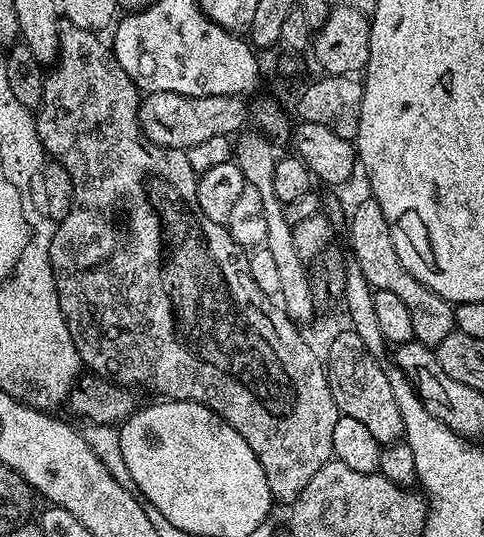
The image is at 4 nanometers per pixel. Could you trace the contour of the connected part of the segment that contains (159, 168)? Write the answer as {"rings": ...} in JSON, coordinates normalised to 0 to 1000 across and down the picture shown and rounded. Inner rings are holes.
{"rings":[[[120,35],[122,93],[105,132],[93,142],[93,166],[85,196],[72,205],[72,229],[85,270],[116,304],[126,305],[147,324],[151,341],[151,382],[138,399],[112,423],[105,443],[105,503],[114,518],[114,533],[122,547],[122,570],[130,577],[130,592],[147,615],[147,629],[155,637],[155,652],[163,659],[169,680],[202,704],[223,704],[231,713],[256,719],[267,726],[302,723],[308,730],[353,745],[401,745],[452,771],[519,831],[519,845],[535,853],[535,868],[543,868],[543,885],[552,888],[552,905],[560,912],[566,933],[574,940],[603,942],[626,920],[626,905],[651,890],[651,881],[667,875],[678,857],[690,855],[684,814],[692,803],[698,764],[692,741],[684,741],[680,695],[674,680],[655,665],[655,655],[622,628],[616,605],[591,585],[566,553],[535,540],[527,520],[514,508],[514,488],[498,456],[477,443],[471,423],[452,413],[436,413],[411,391],[407,374],[409,320],[395,317],[395,302],[386,302],[386,281],[370,276],[339,276],[314,268],[291,251],[291,229],[283,214],[295,184],[273,145],[246,123],[231,88],[209,76],[211,69],[196,60],[182,60],[155,48],[138,35]]]}

